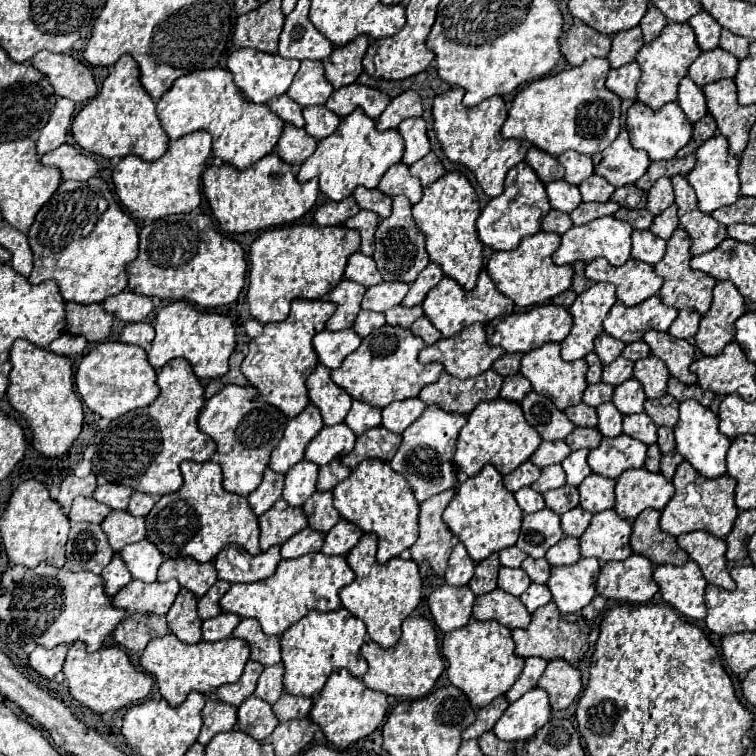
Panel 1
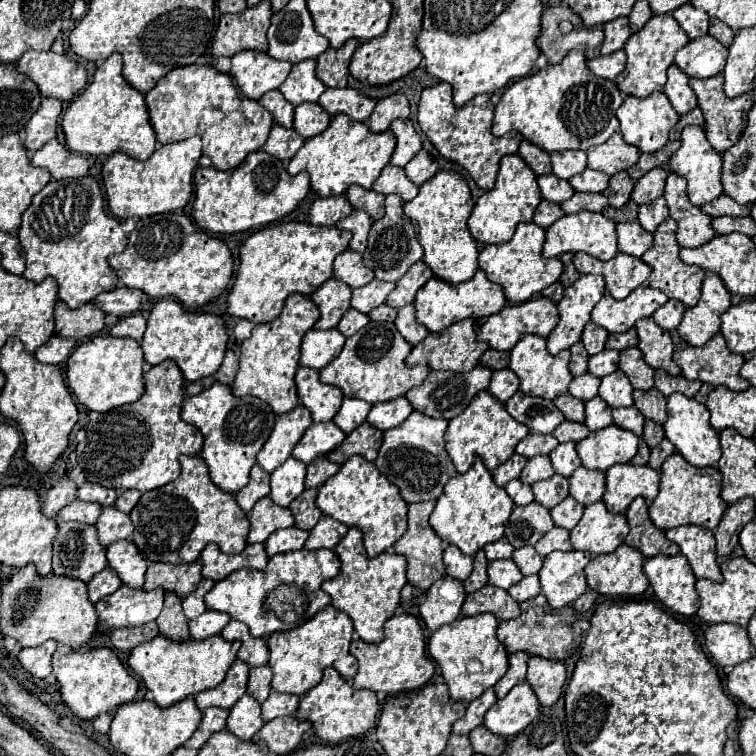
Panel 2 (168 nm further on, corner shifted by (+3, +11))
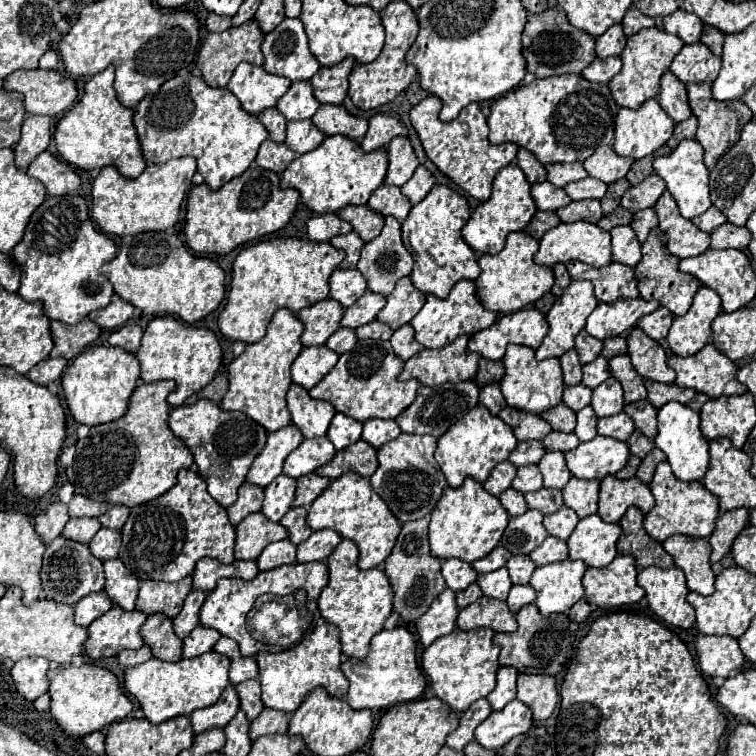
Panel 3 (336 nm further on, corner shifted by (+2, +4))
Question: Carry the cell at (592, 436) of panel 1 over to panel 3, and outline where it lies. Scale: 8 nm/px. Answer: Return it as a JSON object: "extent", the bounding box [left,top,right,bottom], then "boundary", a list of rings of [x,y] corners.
{"extent":[540,431,578,451],"boundary":[[[552,431],[550,435],[546,435],[546,439],[540,441],[542,447],[548,451],[570,451],[578,447],[578,437],[574,433],[560,433],[560,431]]]}

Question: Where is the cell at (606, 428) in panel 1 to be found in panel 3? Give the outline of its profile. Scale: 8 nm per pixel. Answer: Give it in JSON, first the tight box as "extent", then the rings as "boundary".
{"extent":[574,405,598,441],"boundary":[[[588,405],[588,407],[580,409],[580,411],[576,413],[576,417],[578,417],[578,423],[576,423],[574,433],[578,435],[578,439],[580,439],[580,441],[590,441],[590,439],[594,439],[594,437],[596,437],[596,421],[598,421],[598,417],[596,417],[596,413],[592,411],[592,407]]]}

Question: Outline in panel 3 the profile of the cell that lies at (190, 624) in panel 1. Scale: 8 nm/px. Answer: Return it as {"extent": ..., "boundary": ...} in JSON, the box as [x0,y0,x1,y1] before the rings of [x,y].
{"extent":[140,613,182,661],"boundary":[[[154,613],[146,619],[140,629],[144,643],[152,649],[152,655],[162,661],[180,661],[182,659],[182,641],[172,629],[172,621],[160,613]]]}

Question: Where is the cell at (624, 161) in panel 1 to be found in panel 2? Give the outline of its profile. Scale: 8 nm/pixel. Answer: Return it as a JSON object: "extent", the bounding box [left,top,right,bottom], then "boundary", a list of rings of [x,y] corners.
{"extent":[587,132,639,176],"boundary":[[[615,132],[607,142],[589,148],[587,158],[589,158],[589,168],[605,172],[609,176],[631,168],[639,160],[639,150],[623,140],[619,132]]]}

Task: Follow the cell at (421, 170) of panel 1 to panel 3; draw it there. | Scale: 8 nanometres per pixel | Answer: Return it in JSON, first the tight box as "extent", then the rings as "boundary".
{"extent":[400,165,434,205],"boundary":[[[420,165],[420,167],[416,169],[416,173],[412,175],[412,179],[400,187],[400,191],[402,191],[402,195],[408,197],[410,205],[416,205],[416,203],[420,203],[420,199],[422,199],[432,187],[434,187],[434,177],[430,175],[428,169],[424,169],[424,167]]]}

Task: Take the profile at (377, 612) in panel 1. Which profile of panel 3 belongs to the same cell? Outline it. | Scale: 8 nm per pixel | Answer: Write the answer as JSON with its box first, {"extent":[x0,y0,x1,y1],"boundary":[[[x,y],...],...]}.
{"extent":[318,539,392,659],"boundary":[[[342,539],[340,545],[328,557],[330,581],[320,593],[318,609],[324,621],[332,623],[340,631],[342,653],[346,657],[362,659],[368,653],[370,639],[382,631],[382,623],[392,613],[392,587],[382,569],[374,567],[368,571],[358,569],[358,547],[354,541]]]}

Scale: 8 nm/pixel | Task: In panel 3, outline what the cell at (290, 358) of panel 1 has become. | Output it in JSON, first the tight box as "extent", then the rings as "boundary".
{"extent":[220,309,302,431],"boundary":[[[280,309],[274,313],[268,333],[262,341],[246,345],[246,351],[236,357],[228,367],[228,391],[220,403],[224,411],[242,411],[250,415],[258,425],[266,427],[266,431],[278,431],[290,425],[290,413],[286,409],[286,391],[292,385],[290,365],[302,351],[300,335],[302,323],[294,317],[292,311]]]}

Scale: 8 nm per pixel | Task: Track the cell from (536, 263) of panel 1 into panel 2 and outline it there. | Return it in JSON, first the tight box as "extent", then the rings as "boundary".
{"extent":[479,222,563,304],"boundary":[[[533,222],[517,224],[517,230],[511,242],[505,244],[491,244],[485,246],[479,254],[479,268],[485,270],[487,278],[495,284],[501,284],[505,290],[505,298],[513,304],[527,302],[531,294],[537,294],[559,280],[563,272],[563,262],[559,258],[543,258],[543,242],[545,230]]]}

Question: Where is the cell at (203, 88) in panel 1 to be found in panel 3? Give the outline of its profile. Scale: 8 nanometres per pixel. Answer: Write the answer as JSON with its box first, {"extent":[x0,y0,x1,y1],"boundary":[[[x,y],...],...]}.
{"extent":[134,77,268,189],"boundary":[[[188,77],[182,81],[168,81],[160,87],[158,93],[146,95],[134,109],[134,127],[142,147],[146,163],[166,163],[178,157],[194,157],[196,171],[204,177],[204,183],[210,189],[220,189],[230,179],[242,175],[250,163],[256,159],[260,143],[268,137],[266,127],[250,113],[240,107],[240,101],[228,89],[212,89],[200,77]]]}

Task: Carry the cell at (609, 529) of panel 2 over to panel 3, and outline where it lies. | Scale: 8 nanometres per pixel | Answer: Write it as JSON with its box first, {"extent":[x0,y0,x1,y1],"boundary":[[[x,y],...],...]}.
{"extent":[566,515,620,567],"boundary":[[[588,515],[578,521],[566,541],[570,559],[580,559],[588,567],[606,567],[616,557],[616,541],[620,535],[620,525],[610,525],[598,515]]]}

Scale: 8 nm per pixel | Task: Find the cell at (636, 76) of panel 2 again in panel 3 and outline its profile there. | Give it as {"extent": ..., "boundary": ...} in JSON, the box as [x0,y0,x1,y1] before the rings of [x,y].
{"extent":[608,27,682,109],"boundary":[[[652,27],[652,29],[642,29],[636,35],[632,35],[624,47],[624,51],[620,53],[622,59],[622,69],[620,73],[610,79],[608,89],[614,97],[614,101],[620,107],[628,107],[628,109],[636,109],[640,107],[644,101],[652,99],[658,95],[660,91],[660,77],[668,71],[670,63],[674,61],[676,53],[682,49],[682,41],[676,35],[670,35],[666,31],[662,31],[660,27]]]}

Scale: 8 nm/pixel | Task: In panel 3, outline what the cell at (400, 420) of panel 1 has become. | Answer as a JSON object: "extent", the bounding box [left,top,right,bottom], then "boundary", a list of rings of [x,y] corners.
{"extent":[362,419,400,449],"boundary":[[[370,419],[364,423],[364,431],[362,431],[362,439],[372,445],[374,449],[382,447],[384,443],[396,439],[400,435],[400,427],[396,421],[384,421],[384,419]]]}

